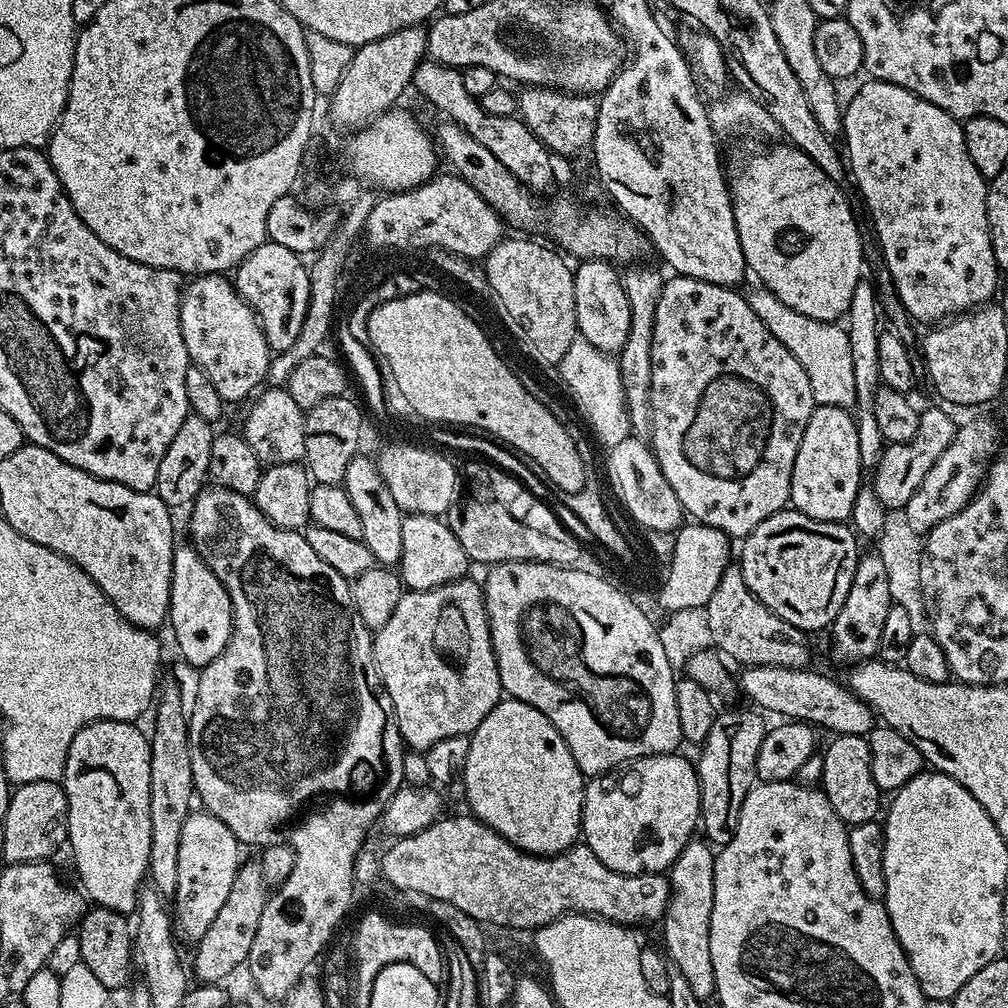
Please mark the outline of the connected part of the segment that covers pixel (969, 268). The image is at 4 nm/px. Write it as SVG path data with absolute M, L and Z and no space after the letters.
M865 79L865 84L852 96L849 104L843 105L844 126L842 129L842 141L848 147L846 150L846 164L852 167L852 176L856 179L856 188L860 191L860 196L864 199L864 204L868 207L868 212L872 215L871 227L879 240L880 252L884 258L885 266L889 268L893 276L893 284L897 290L897 296L901 300L902 306L908 312L913 321L921 320L924 326L932 326L937 322L943 322L951 317L960 315L961 312L970 312L973 308L979 308L991 301L997 295L1001 287L1002 273L999 266L994 262L994 246L990 246L990 230L986 226L986 190L988 180L970 162L970 154L966 150L966 138L961 121L955 116L946 114L938 106L918 98L910 90L902 86L894 86L885 80Z

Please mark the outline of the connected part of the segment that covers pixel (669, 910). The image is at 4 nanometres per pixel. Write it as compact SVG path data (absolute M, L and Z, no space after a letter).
M693 838L689 841L682 854L678 854L678 858L672 863L672 893L662 921L662 948L671 967L678 969L682 978L686 978L686 983L694 990L694 994L698 994L698 998L705 1002L711 1001L716 995L714 962L710 962L710 910L714 910L715 861L713 849L703 839Z

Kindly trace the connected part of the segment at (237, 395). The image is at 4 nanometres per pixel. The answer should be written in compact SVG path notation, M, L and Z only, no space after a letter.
M200 274L193 280L196 281L189 288L187 285L183 289L180 298L182 342L186 342L188 359L193 365L199 367L207 378L210 378L211 385L218 390L223 401L244 399L247 401L253 395L252 388L259 389L265 383L268 367L274 355L264 337L260 319L250 305L242 299L236 290L235 283L227 275Z

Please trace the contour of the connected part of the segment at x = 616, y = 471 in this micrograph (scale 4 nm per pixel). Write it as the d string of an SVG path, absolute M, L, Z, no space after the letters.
M629 434L622 442L609 447L608 480L611 492L621 502L629 519L641 529L674 532L683 525L686 513L674 490L662 474L651 445L643 438Z

